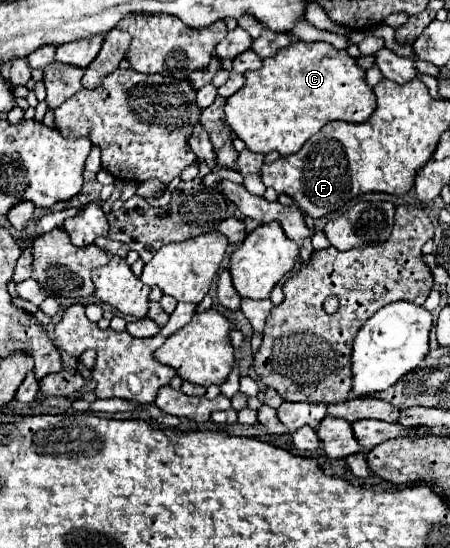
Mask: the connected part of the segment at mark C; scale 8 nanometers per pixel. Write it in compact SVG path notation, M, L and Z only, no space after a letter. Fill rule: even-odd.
M294 42L286 52L278 52L272 58L266 58L260 70L246 72L246 84L234 96L226 100L224 112L226 122L236 132L236 136L246 144L248 150L268 154L278 152L282 156L294 154L302 144L316 134L330 120L344 122L364 122L376 108L376 96L372 88L364 82L364 70L358 68L356 60L348 56L346 50L338 50L328 42Z

